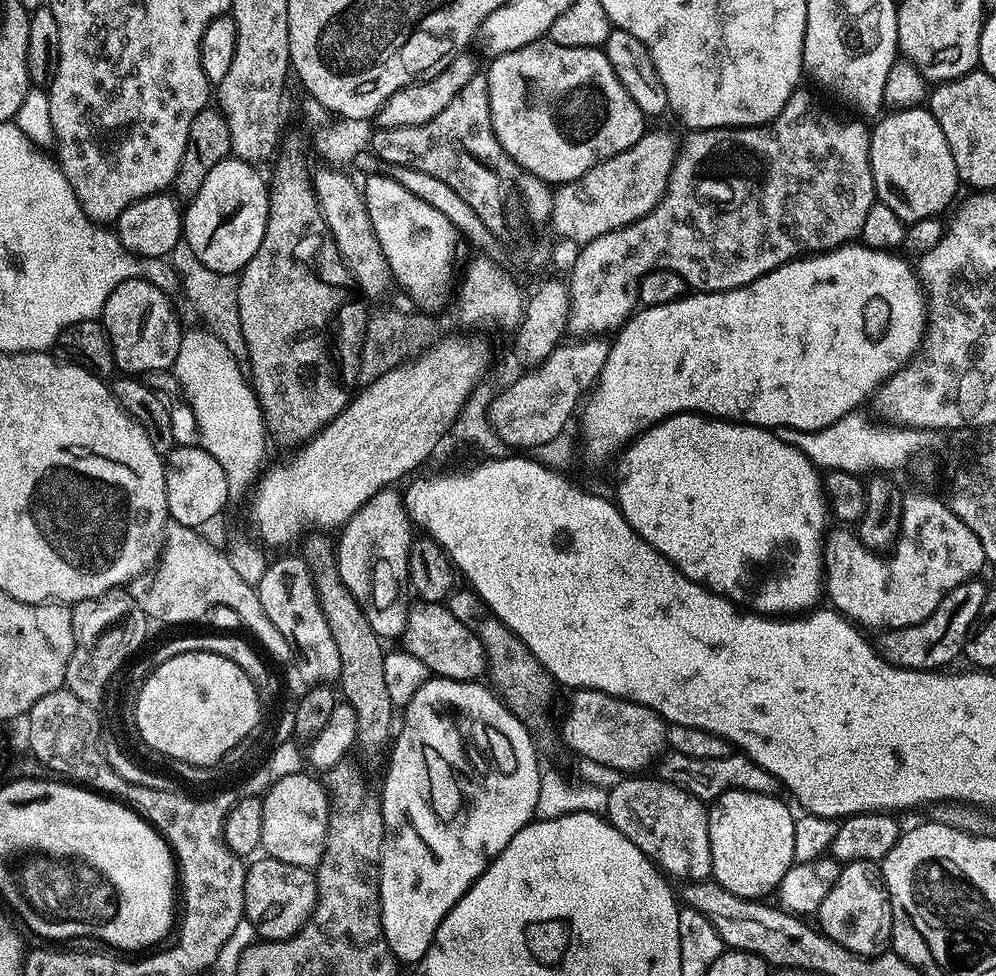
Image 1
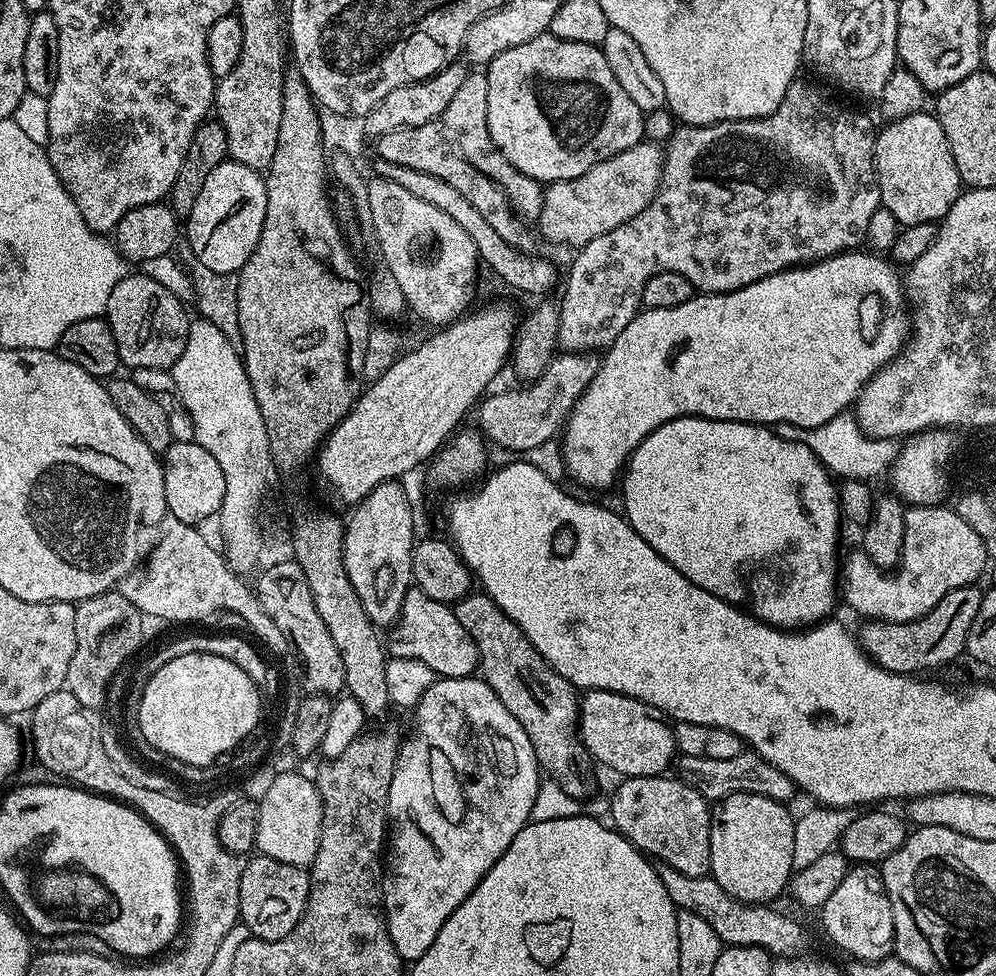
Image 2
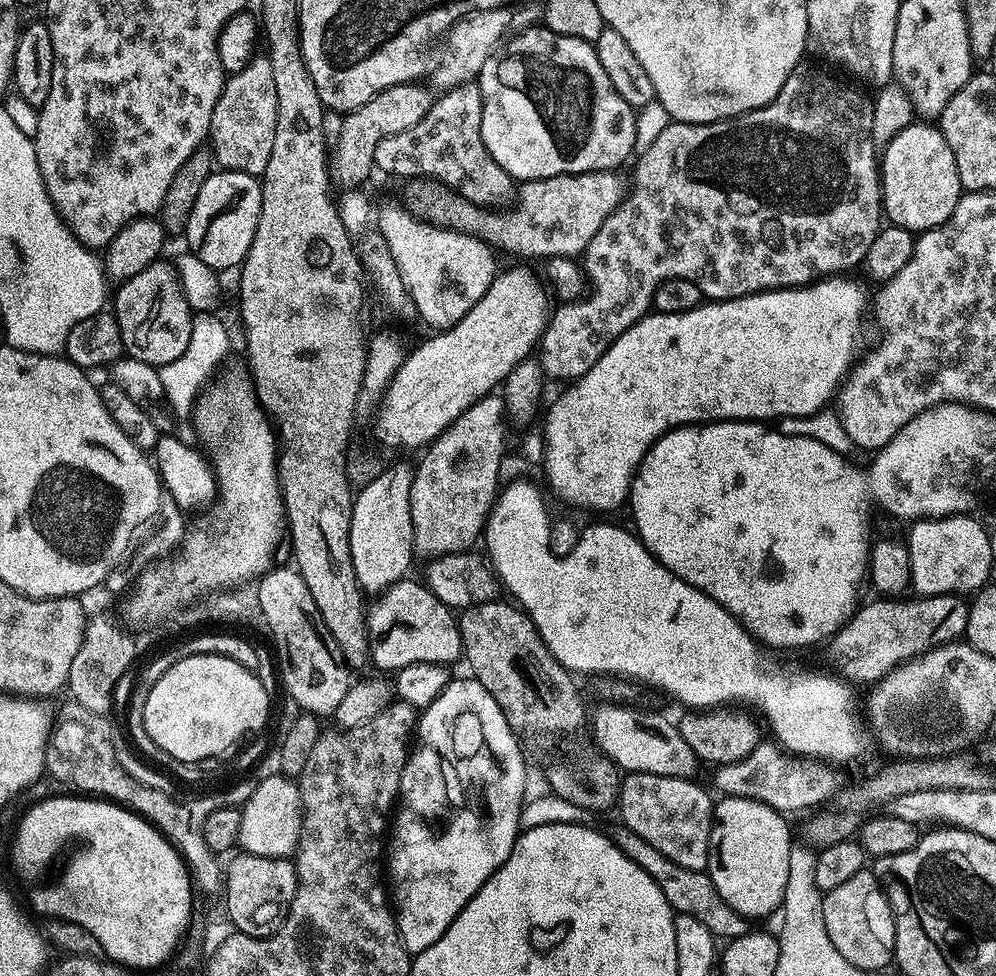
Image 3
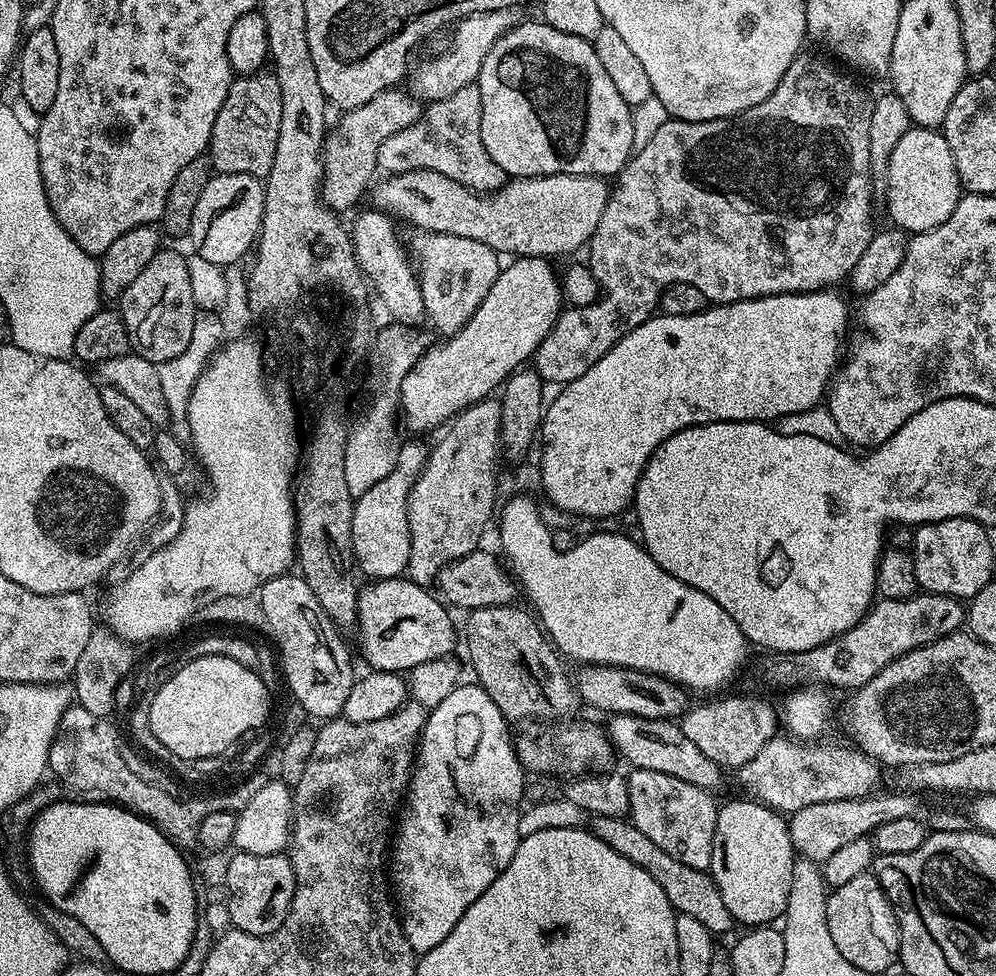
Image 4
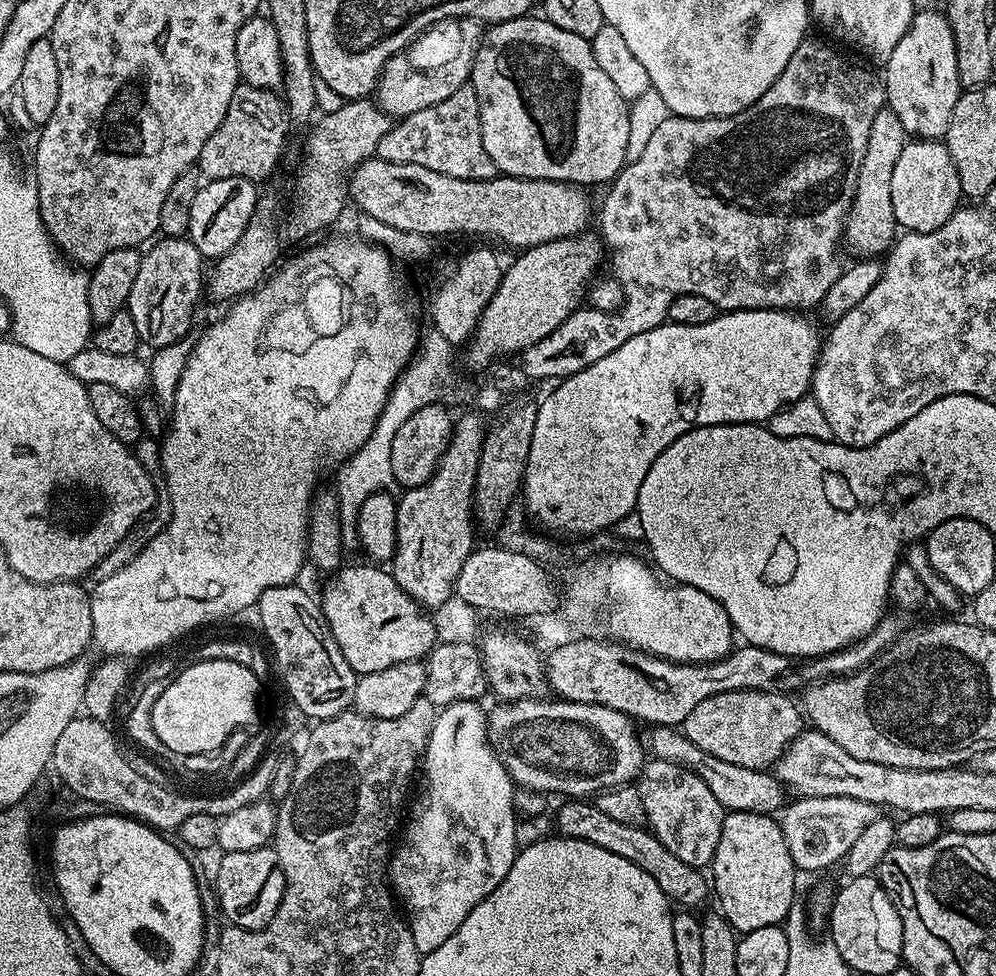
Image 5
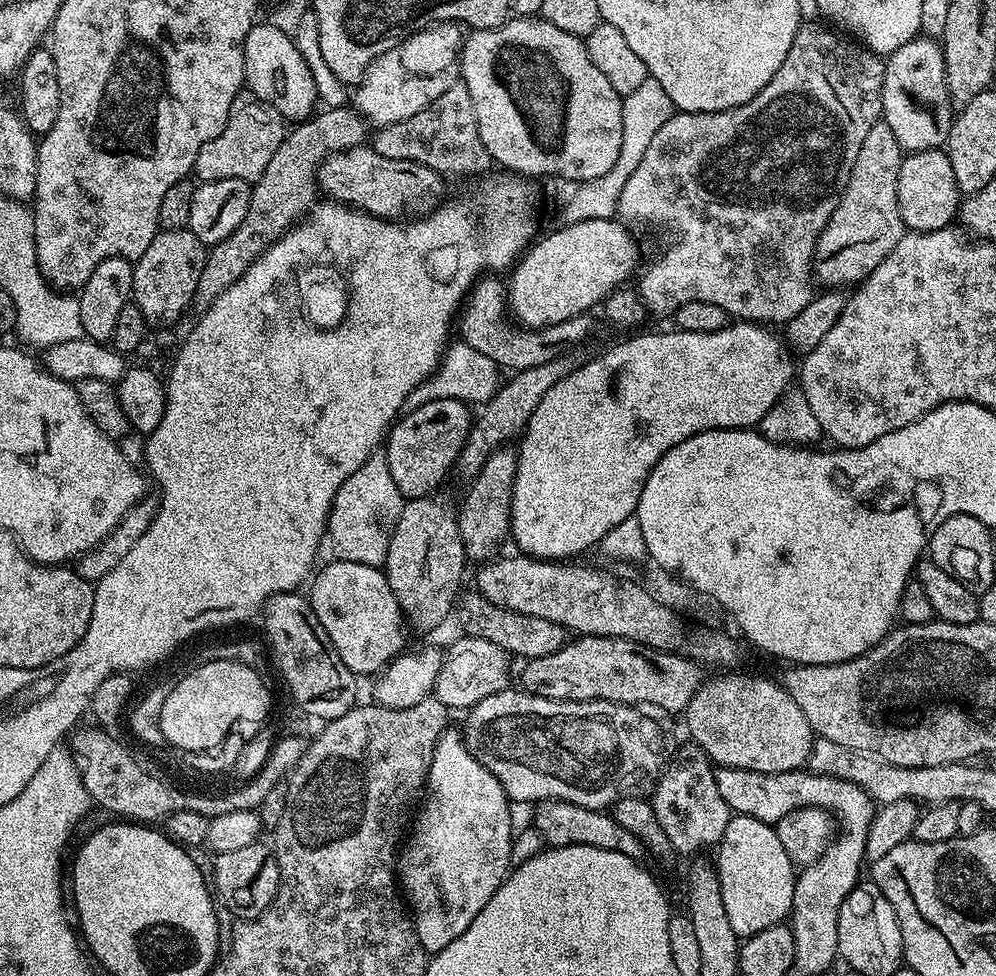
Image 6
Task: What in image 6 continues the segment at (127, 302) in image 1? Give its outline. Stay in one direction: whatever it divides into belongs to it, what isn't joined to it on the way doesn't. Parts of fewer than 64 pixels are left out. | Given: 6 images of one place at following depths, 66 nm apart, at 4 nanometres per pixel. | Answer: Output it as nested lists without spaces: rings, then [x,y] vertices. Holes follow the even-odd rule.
[[[187,227],[157,232],[154,242],[146,246],[146,254],[134,261],[132,270],[132,300],[142,310],[147,324],[172,324],[188,307],[193,307],[198,290],[198,277],[202,275],[202,266],[207,257],[206,245]]]

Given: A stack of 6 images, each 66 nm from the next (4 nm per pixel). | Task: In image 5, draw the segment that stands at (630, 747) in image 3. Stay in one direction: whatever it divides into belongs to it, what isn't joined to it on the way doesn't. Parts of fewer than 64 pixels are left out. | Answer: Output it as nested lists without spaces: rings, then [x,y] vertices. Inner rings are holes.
[[[652,726],[647,729],[648,733],[643,733],[642,743],[649,757],[657,760],[665,760],[666,762],[674,762],[678,766],[688,768],[694,774],[698,774],[698,778],[702,778],[702,782],[706,782],[706,786],[710,786],[710,791],[714,793],[714,798],[718,798],[718,802],[728,812],[763,812],[765,814],[776,814],[784,808],[786,804],[786,789],[775,775],[769,771],[759,768],[747,768],[746,766],[734,766],[734,762],[722,762],[722,758],[714,758],[714,754],[710,754],[706,750],[702,750],[698,746],[694,746],[694,742],[690,742],[684,737],[683,731],[677,730],[672,726]]]

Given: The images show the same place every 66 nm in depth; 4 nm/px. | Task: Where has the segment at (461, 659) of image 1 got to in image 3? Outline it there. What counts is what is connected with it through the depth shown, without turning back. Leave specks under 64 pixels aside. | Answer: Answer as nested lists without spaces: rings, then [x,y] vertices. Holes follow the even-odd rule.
[[[403,578],[390,588],[376,605],[367,609],[368,630],[374,637],[374,664],[389,674],[405,668],[407,664],[426,662],[452,666],[456,655],[464,652],[458,631],[458,620],[453,609],[446,607],[428,589],[427,583]]]

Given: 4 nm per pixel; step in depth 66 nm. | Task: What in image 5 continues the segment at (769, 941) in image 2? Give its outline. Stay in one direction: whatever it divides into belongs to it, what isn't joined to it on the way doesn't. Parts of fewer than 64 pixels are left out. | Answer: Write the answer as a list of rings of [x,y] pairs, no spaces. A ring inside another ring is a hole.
[[[568,798],[561,804],[564,805],[554,812],[554,828],[559,835],[602,846],[602,850],[610,850],[610,854],[618,854],[618,858],[626,858],[626,862],[634,862],[634,866],[638,866],[638,870],[646,870],[646,874],[658,882],[669,901],[681,909],[696,910],[699,904],[710,900],[709,877],[701,869],[682,862],[682,858],[674,858],[674,854],[670,854],[670,850],[666,850],[666,846],[662,846],[647,827],[618,822],[599,810],[588,798]]]

